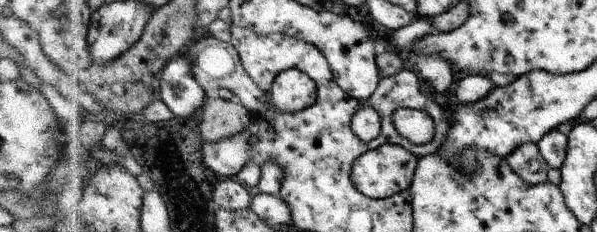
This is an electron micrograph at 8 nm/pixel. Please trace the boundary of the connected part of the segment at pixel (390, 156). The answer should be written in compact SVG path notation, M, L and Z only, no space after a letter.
M384 143L378 148L365 152L352 165L351 179L355 187L367 197L383 199L402 191L408 191L413 179L419 157L406 150L403 146Z

